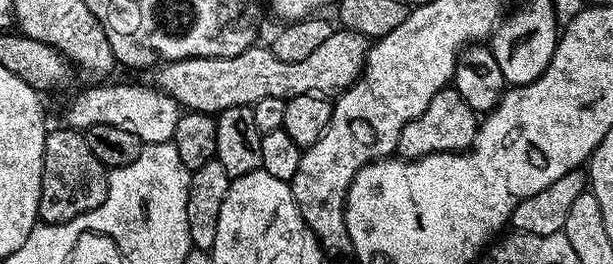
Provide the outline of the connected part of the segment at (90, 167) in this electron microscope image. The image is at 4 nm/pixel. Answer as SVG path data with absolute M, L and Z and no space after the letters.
M61 125L57 131L49 130L44 136L44 160L42 161L42 189L38 201L39 222L65 223L87 211L93 211L108 192L109 168L94 157L90 145L86 145L79 130Z

